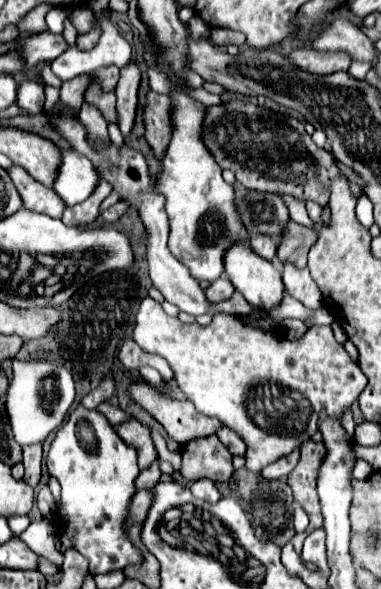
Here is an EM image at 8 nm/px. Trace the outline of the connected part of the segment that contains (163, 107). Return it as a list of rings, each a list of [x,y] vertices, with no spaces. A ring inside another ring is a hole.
[[[148,94],[148,104],[144,108],[144,122],[146,122],[146,140],[150,142],[152,150],[156,152],[158,158],[162,158],[170,134],[172,134],[172,124],[170,124],[170,100],[164,94]]]

